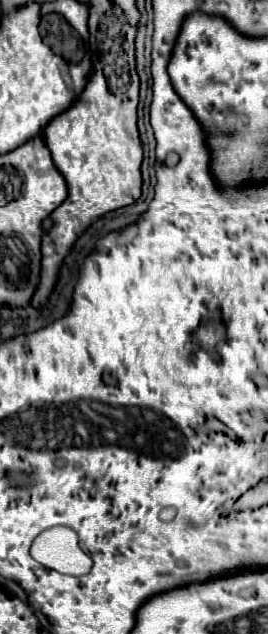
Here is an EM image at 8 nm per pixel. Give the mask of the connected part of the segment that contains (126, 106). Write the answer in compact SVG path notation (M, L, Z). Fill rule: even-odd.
M130 48L128 50L128 64L124 64L122 72L122 82L116 88L116 92L112 92L108 88L108 82L104 78L102 66L98 60L92 62L92 76L88 78L88 84L84 88L84 92L74 100L74 104L60 112L58 116L54 116L46 128L44 128L44 142L48 146L48 150L52 152L52 160L56 164L56 168L60 170L60 174L66 180L68 186L68 198L50 214L52 218L52 228L48 230L48 234L42 238L42 266L40 266L40 284L38 290L34 294L34 306L42 306L54 286L54 274L58 274L60 262L62 258L70 252L70 246L74 244L74 240L84 232L84 228L96 220L98 216L116 210L120 206L128 206L134 200L138 200L140 196L140 186L142 186L142 174L140 174L140 164L142 164L142 144L138 138L138 128L136 128L136 106L138 106L138 90L140 90L140 78L136 72L136 60Z

